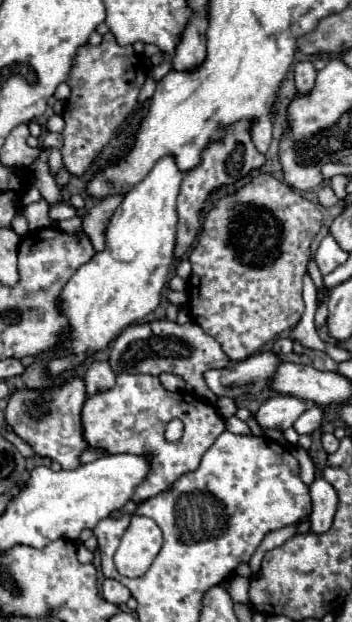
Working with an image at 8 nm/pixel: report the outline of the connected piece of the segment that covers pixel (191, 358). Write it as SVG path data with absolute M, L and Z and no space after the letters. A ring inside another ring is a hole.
M131 324L113 342L109 364L115 374L179 374L187 382L188 392L215 404L218 397L207 388L203 374L213 368L225 368L229 364L229 358L221 350L219 342L197 324Z

